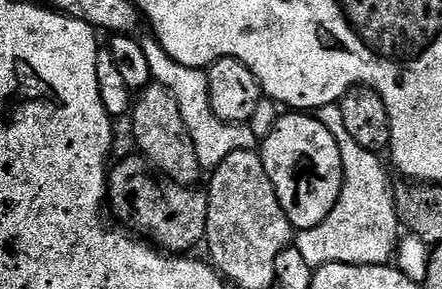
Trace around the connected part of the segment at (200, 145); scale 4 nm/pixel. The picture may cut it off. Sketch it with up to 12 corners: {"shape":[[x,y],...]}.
{"shape":[[153,34],[138,37],[152,81],[181,110],[204,170],[261,140],[221,122],[202,68],[169,58]]}

